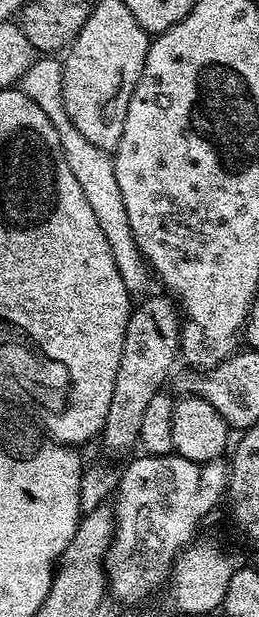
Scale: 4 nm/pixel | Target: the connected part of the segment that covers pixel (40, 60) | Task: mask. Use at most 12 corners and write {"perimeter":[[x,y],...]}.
{"perimeter":[[37,56],[24,94],[54,123],[110,255],[133,295],[150,270],[130,231],[113,154],[66,113],[63,60]]}

